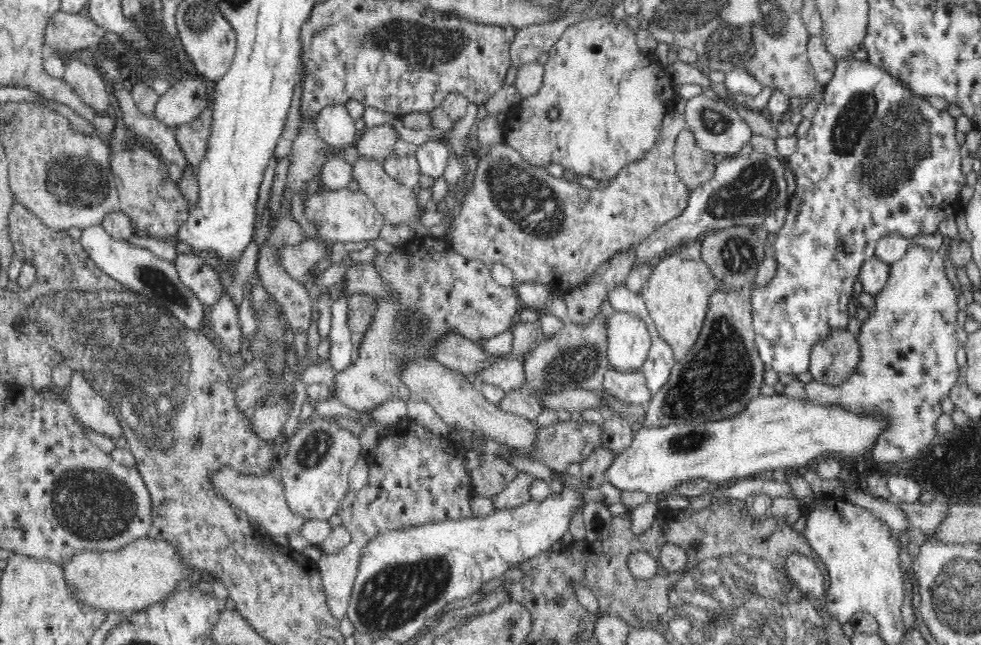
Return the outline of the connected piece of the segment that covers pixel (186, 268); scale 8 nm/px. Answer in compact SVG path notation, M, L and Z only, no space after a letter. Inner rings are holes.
M178 253L172 265L181 282L194 292L203 305L213 305L226 292L215 270L210 269L200 257L190 253Z

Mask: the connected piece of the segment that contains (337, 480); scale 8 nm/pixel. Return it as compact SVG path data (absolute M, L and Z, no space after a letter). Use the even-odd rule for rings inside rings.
M310 418L301 423L294 436L288 438L285 456L279 460L281 485L286 502L294 514L301 515L305 522L328 520L337 514L338 505L349 489L348 476L360 458L359 438L347 430L338 428L334 422Z

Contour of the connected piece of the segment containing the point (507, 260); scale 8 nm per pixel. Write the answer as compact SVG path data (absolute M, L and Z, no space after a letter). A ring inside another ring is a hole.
M670 111L664 117L660 140L641 160L629 162L618 176L604 188L578 188L573 182L564 178L554 178L544 167L532 167L522 156L514 154L512 148L504 141L492 148L494 156L484 156L474 172L472 188L466 194L460 212L455 212L456 220L452 221L448 242L458 254L478 258L487 265L504 264L514 273L514 284L539 283L552 284L558 270L572 272L574 283L571 289L581 287L590 281L596 269L606 264L616 255L627 255L634 251L656 229L680 218L682 212L690 206L692 192L678 177L675 164L676 138L687 128L684 113Z

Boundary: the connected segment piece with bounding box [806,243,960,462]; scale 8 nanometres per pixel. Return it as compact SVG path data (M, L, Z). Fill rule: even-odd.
M910 244L906 254L891 264L890 277L875 298L871 317L862 323L857 339L862 356L856 372L838 386L824 385L816 379L806 384L807 398L811 401L820 405L838 405L850 413L882 416L888 422L888 429L871 447L870 457L878 462L906 461L928 446L936 435L936 422L942 414L940 401L958 383L958 298L944 270L942 254Z

